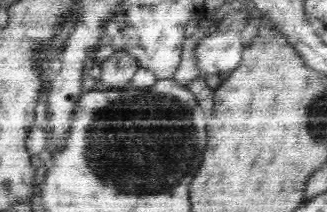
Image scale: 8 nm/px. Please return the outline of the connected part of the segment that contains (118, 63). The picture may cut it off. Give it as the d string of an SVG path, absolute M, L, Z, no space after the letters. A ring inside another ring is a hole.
M116 52L110 58L101 63L101 75L99 80L109 89L120 89L130 86L134 74L139 66L135 56L129 52Z

